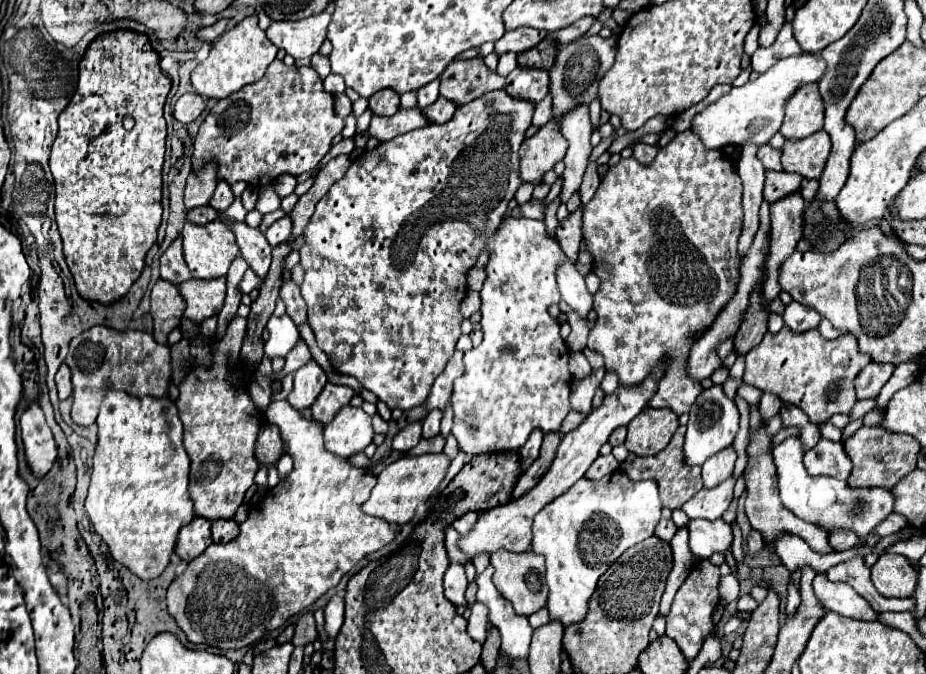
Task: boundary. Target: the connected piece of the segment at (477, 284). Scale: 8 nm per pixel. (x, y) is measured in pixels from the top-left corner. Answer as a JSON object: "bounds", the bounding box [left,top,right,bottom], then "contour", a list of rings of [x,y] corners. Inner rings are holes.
{"bounds":[467,267,485,291],"contour":[[[473,267],[473,269],[467,273],[467,287],[469,287],[471,291],[481,291],[483,281],[485,281],[485,271],[483,271],[483,269],[475,269],[475,267]]]}

